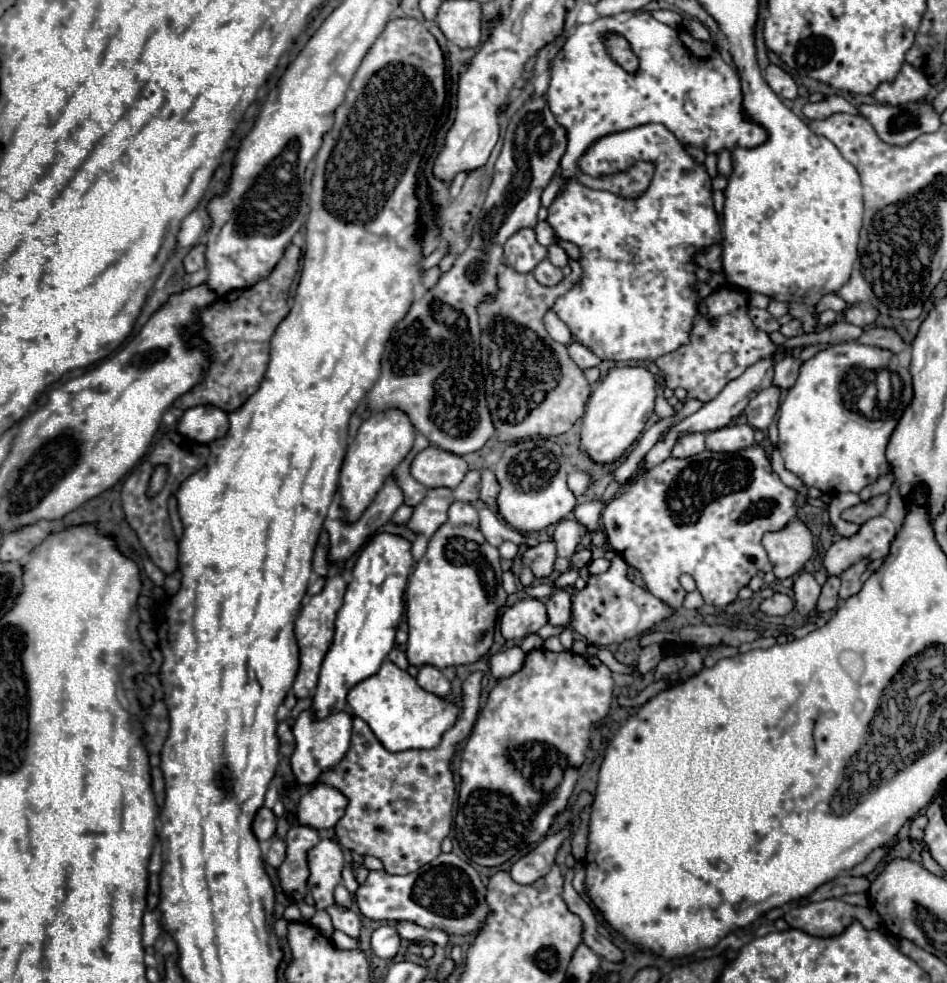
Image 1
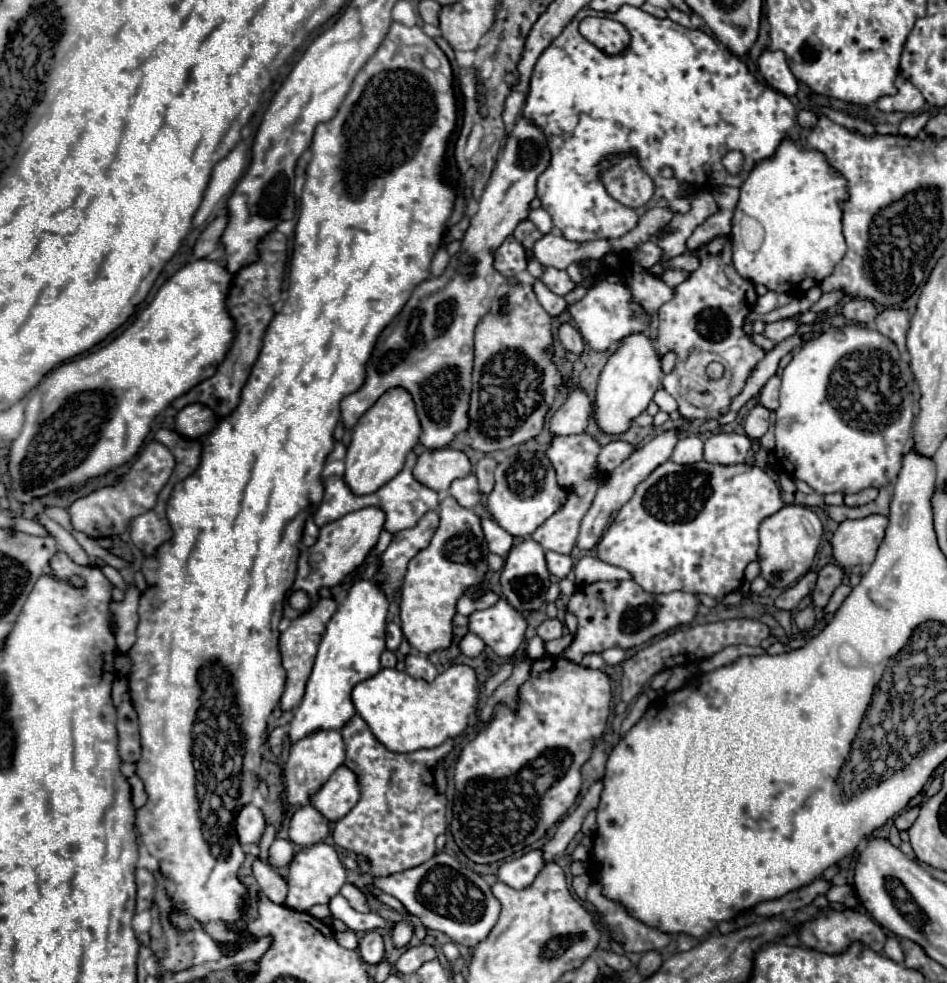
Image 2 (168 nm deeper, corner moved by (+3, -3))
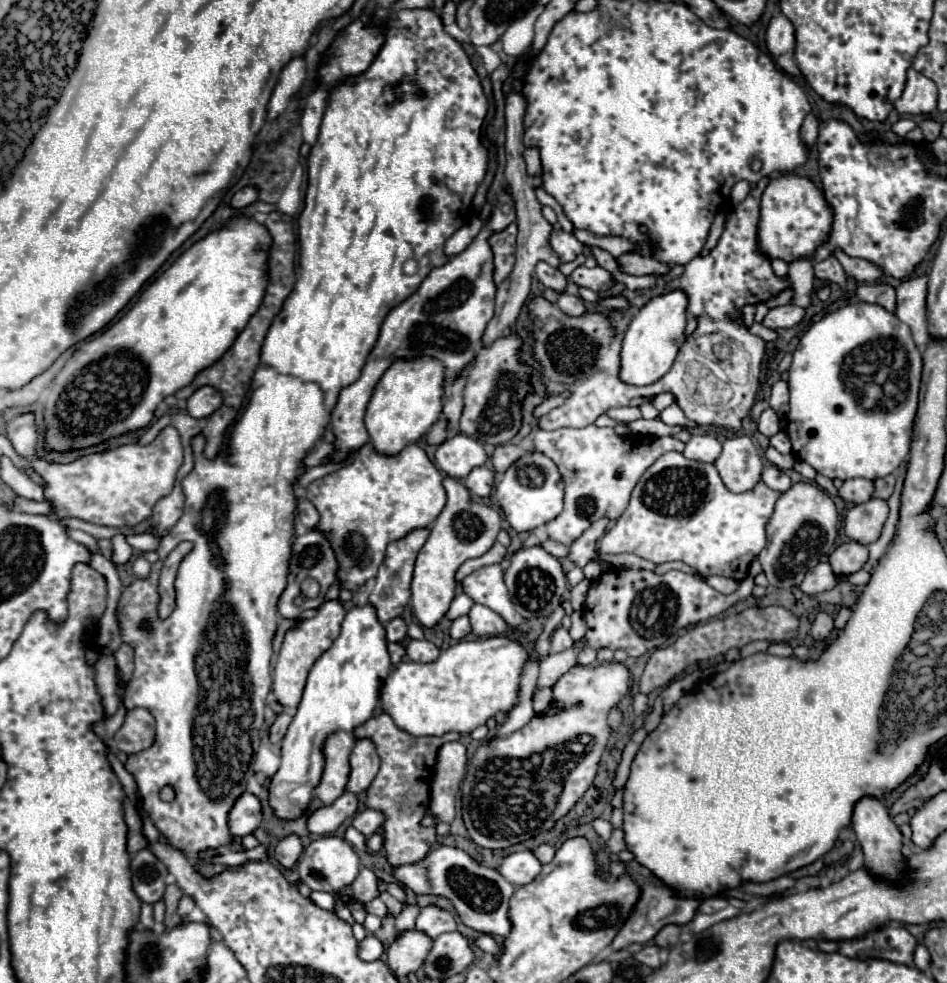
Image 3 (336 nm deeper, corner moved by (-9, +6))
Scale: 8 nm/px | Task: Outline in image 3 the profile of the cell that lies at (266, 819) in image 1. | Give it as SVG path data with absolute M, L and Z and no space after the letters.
M244 793L234 809L228 815L228 825L232 835L236 837L244 837L254 833L260 825L262 825L262 803L256 795L252 793Z

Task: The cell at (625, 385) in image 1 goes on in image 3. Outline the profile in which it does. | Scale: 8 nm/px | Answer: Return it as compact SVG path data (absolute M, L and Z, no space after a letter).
M670 291L666 295L650 299L638 315L632 319L628 325L628 331L622 341L622 353L620 353L620 381L628 385L652 385L658 379L662 379L680 349L680 343L686 339L684 337L684 327L686 327L686 305L688 299L682 291Z

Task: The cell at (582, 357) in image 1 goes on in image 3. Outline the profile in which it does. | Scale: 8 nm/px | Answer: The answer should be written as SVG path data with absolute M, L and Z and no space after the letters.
M560 293L560 299L558 299L556 307L562 313L570 315L570 317L582 317L582 315L586 315L584 301L580 297L574 297L574 295L568 295L568 293Z

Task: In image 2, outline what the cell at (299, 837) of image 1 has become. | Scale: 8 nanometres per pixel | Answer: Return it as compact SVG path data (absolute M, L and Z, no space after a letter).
M300 806L290 818L288 834L298 846L312 846L322 842L330 832L330 820L324 818L314 806Z

